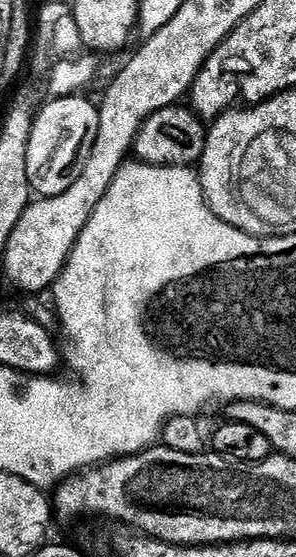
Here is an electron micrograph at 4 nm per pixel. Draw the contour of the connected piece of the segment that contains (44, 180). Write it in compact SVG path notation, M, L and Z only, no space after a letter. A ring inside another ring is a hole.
M84 95L58 96L50 99L42 112L36 113L31 138L27 146L27 178L30 189L38 197L58 196L83 174L87 158L99 134L99 108L96 103L84 100Z

